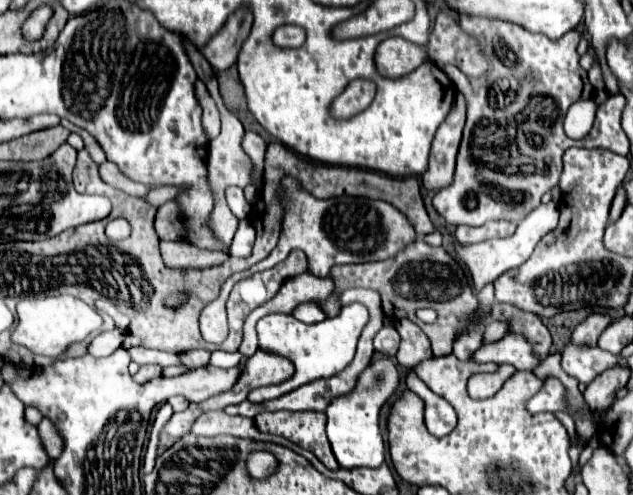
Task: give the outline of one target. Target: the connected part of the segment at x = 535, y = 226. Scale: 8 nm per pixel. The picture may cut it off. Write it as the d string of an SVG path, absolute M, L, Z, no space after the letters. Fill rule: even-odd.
M554 201L546 203L546 205L540 205L538 209L534 209L516 229L516 233L512 237L506 237L506 239L492 239L492 241L484 241L484 243L478 243L478 245L458 245L458 255L460 259L468 265L470 273L472 273L472 279L474 279L474 287L476 291L480 291L486 283L498 279L502 273L510 271L510 269L516 269L518 265L522 265L534 251L536 243L540 241L542 235L546 235L550 229L554 229L558 225L558 205Z

